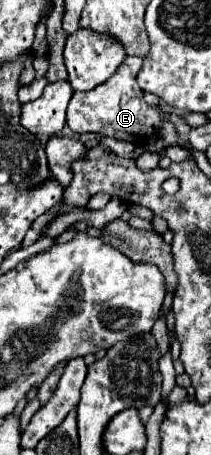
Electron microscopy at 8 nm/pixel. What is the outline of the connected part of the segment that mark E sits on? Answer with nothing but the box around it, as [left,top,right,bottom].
[66,57,190,143]

